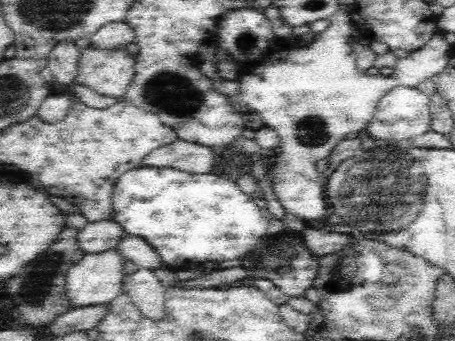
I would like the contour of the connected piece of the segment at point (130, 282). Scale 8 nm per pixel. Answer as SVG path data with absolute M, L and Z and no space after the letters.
M138 267L134 273L124 275L122 289L144 317L154 321L162 319L167 287L160 283L152 269Z

